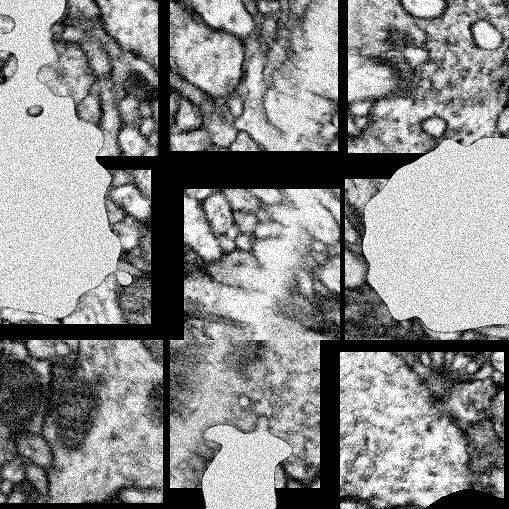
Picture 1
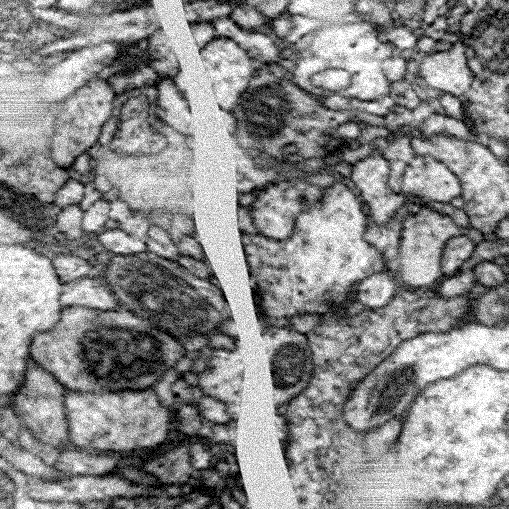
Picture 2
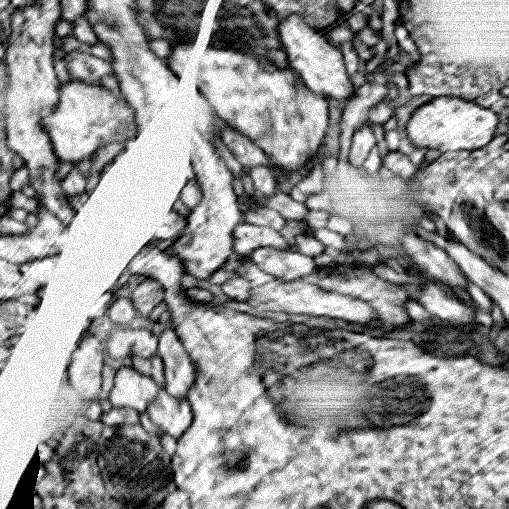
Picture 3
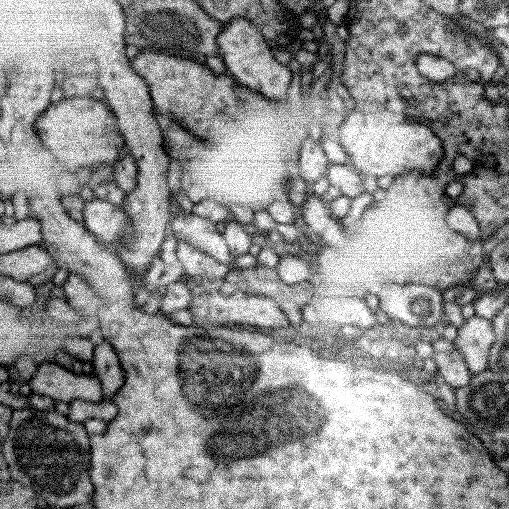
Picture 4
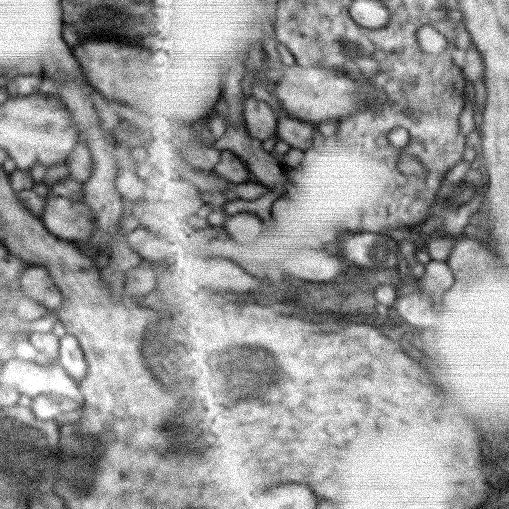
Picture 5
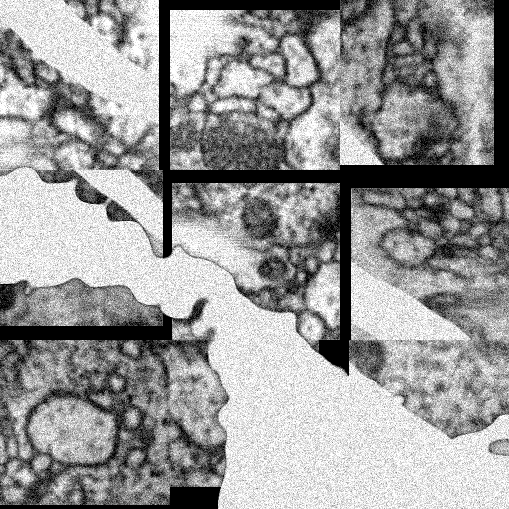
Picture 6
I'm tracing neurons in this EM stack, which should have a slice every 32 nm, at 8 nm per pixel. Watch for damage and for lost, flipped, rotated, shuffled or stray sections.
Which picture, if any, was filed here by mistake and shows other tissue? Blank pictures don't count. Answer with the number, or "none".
2

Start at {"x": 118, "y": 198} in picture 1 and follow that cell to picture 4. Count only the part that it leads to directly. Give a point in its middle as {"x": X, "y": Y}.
{"x": 196, "y": 264}

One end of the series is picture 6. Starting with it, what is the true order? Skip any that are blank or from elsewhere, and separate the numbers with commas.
6, 3, 4, 5, 1

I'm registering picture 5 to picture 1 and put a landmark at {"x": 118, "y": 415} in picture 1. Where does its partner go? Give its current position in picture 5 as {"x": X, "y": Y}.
{"x": 126, "y": 456}

